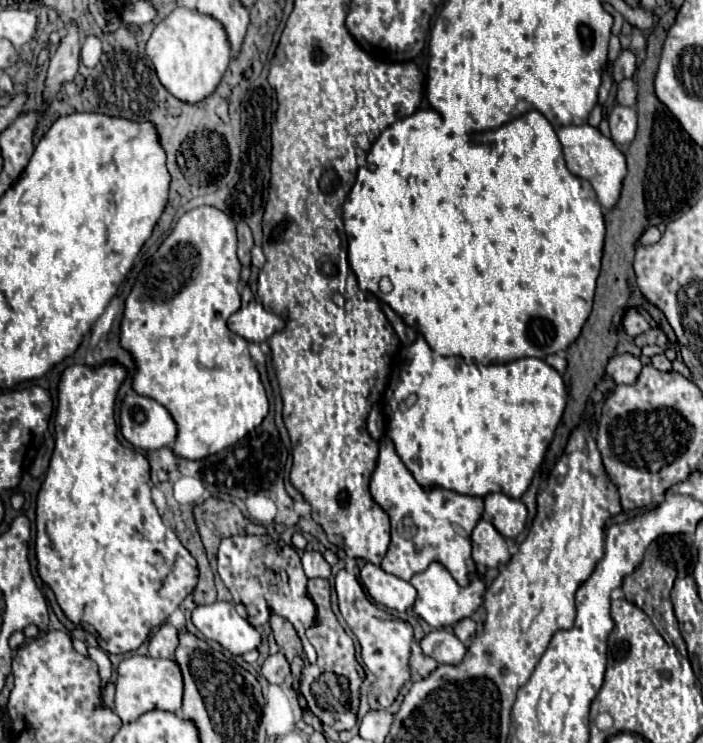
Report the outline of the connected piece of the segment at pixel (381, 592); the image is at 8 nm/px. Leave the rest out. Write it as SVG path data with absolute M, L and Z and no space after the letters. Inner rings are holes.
M367 562L361 568L361 582L377 604L383 604L391 610L405 612L415 604L417 590L409 582L387 574L381 566Z

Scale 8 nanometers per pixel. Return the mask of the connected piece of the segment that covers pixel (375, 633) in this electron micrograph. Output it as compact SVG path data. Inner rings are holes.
M345 568L337 572L335 578L335 592L339 596L339 610L345 616L349 628L361 642L361 658L367 670L371 670L377 676L379 686L379 704L383 708L389 708L393 700L399 694L399 688L409 680L409 646L413 642L413 628L405 620L389 614L387 610L381 610L377 604L373 604L355 574L347 572Z

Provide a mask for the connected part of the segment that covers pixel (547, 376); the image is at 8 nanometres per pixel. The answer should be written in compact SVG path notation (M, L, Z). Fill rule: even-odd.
M417 336L417 340L413 344L409 344L401 352L401 356L395 360L391 380L389 380L389 386L383 396L383 406L387 408L385 416L389 420L387 436L395 442L397 454L401 456L403 464L411 470L415 480L425 490L429 490L433 486L441 486L441 488L447 488L447 490L453 490L459 494L469 494L469 496L479 496L479 498L487 496L489 492L505 492L507 496L521 498L521 494L529 488L535 472L539 470L539 466L543 462L545 450L547 450L549 442L553 440L555 428L563 416L565 402L567 402L567 390L565 390L561 374L539 358L521 358L521 360L513 360L513 362L505 362L505 364L477 364L477 362L467 362L461 356L437 356L435 358L433 350L429 348L429 344L425 342L423 336Z

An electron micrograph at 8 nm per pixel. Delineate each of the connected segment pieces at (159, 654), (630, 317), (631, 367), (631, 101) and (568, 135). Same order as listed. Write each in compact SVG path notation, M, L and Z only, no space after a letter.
M165 622L163 626L159 626L159 630L149 640L149 656L151 658L173 658L177 644L179 644L179 630L173 624Z
M627 308L625 314L623 314L623 320L621 320L621 332L625 332L625 334L635 338L637 334L641 334L645 330L649 330L649 324L639 314L639 310L637 308Z
M623 354L623 356L613 356L607 366L607 374L617 382L617 384L633 384L641 372L641 362L635 356Z
M631 78L619 82L617 102L619 104L625 104L625 106L631 106L631 108L637 104L637 90L635 90L635 82Z
M569 124L569 126L561 126L557 130L559 142L563 144L563 154L565 154L565 162L567 168L575 174L581 176L585 180L591 182L599 202L603 208L613 208L615 202L619 200L619 192L621 192L621 182L625 178L627 166L625 166L625 156L621 154L621 150L617 148L617 144L603 136L599 132L599 128L591 126L591 124Z

